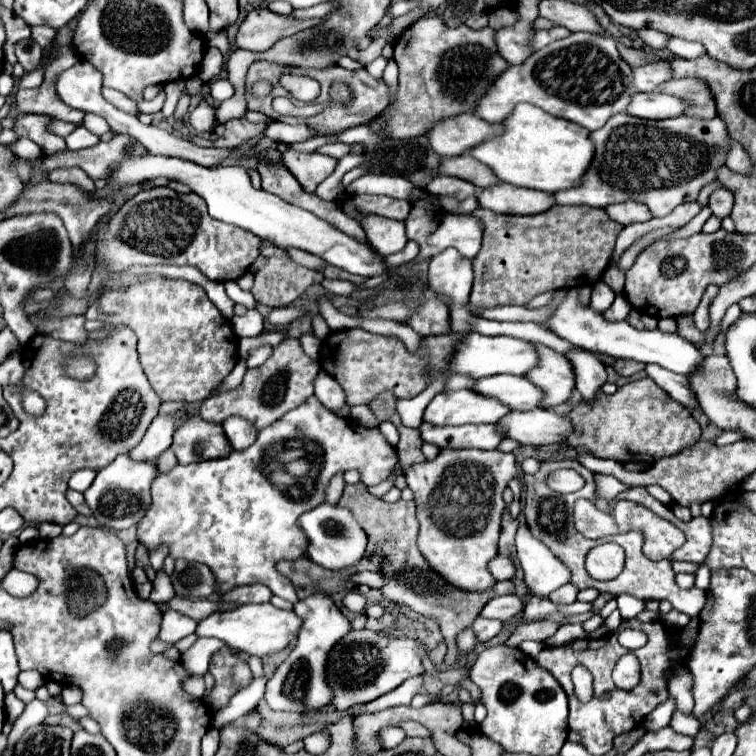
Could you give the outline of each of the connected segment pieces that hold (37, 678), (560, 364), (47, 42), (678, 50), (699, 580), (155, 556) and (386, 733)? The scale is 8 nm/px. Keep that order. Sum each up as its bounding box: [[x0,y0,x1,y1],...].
[[18,670,45,690],[527,344,575,408],[33,26,57,48],[667,38,705,58],[695,566,711,589],[149,546,169,570],[379,726,405,748]]

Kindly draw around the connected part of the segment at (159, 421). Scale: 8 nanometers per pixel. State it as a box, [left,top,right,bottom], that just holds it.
[129,414,177,462]

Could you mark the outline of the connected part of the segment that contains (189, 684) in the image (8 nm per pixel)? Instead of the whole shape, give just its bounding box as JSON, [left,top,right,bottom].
[185,676,205,699]

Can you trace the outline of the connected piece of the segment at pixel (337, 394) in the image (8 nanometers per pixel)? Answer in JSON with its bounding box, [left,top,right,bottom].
[315,372,347,412]

